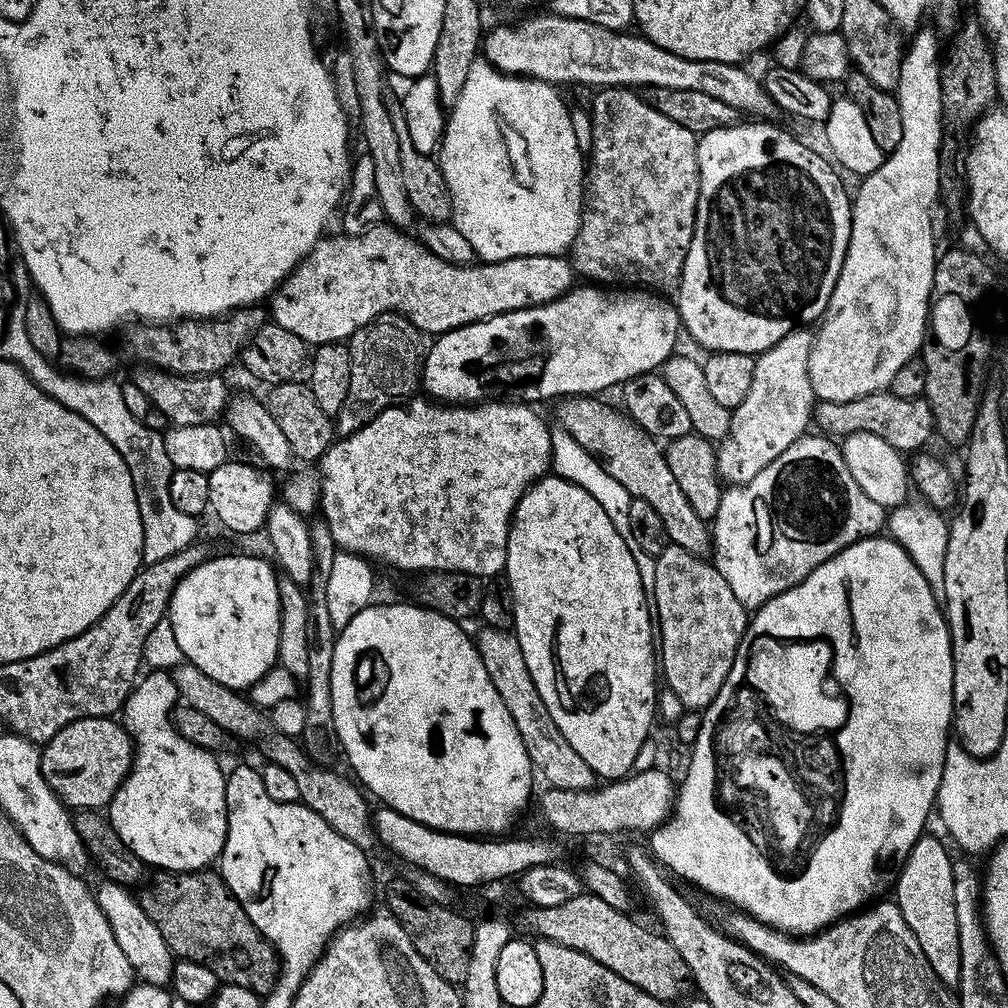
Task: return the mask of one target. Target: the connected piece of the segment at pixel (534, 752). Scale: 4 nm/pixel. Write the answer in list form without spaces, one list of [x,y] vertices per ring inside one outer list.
[[[484,626],[481,629],[480,633],[475,633],[474,643],[482,658],[482,666],[486,668],[495,690],[510,711],[510,716],[514,718],[523,745],[526,746],[527,756],[537,773],[541,773],[546,780],[544,782],[553,788],[580,791],[595,787],[598,782],[596,773],[563,737],[538,694],[526,667],[526,658],[522,658],[522,646],[518,646],[518,638],[511,631],[502,628]]]

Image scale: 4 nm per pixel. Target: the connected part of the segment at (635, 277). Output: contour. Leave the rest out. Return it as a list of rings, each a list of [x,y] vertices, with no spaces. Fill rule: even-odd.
[[[604,104],[600,112],[591,113],[593,148],[586,160],[584,213],[570,249],[570,263],[588,279],[585,281],[600,286],[631,286],[672,294],[679,289],[686,254],[694,238],[700,193],[698,136],[665,114],[643,111],[632,112],[628,104]]]

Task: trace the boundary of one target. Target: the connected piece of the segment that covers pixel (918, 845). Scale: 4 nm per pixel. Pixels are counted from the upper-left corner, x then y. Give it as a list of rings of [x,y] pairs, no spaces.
[[[931,834],[917,838],[908,851],[908,857],[899,865],[895,888],[894,902],[902,910],[902,918],[906,918],[906,926],[910,926],[914,938],[918,938],[918,946],[922,946],[922,954],[926,954],[926,962],[930,962],[934,974],[938,974],[943,984],[959,985],[962,958],[958,950],[958,893],[956,872],[952,869],[947,846]]]

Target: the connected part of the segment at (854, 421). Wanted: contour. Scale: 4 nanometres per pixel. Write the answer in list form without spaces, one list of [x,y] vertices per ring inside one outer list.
[[[890,390],[866,394],[862,398],[854,398],[850,402],[819,401],[812,409],[811,419],[821,433],[829,438],[843,438],[850,432],[878,434],[885,442],[890,442],[901,454],[916,454],[928,439],[933,439],[936,423],[932,407],[921,398],[898,398]]]

